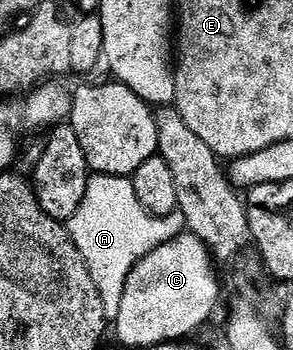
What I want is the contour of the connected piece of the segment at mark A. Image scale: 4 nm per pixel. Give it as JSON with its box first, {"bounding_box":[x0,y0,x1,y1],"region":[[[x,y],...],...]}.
{"bounding_box":[67,175,186,319],"region":[[[93,175],[89,178],[86,197],[73,218],[67,222],[67,228],[79,255],[95,279],[95,287],[103,299],[105,316],[115,319],[119,315],[119,303],[123,303],[123,287],[127,275],[155,247],[175,239],[186,232],[183,215],[173,212],[162,217],[153,217],[139,203],[135,187],[128,177],[102,177]]]}

